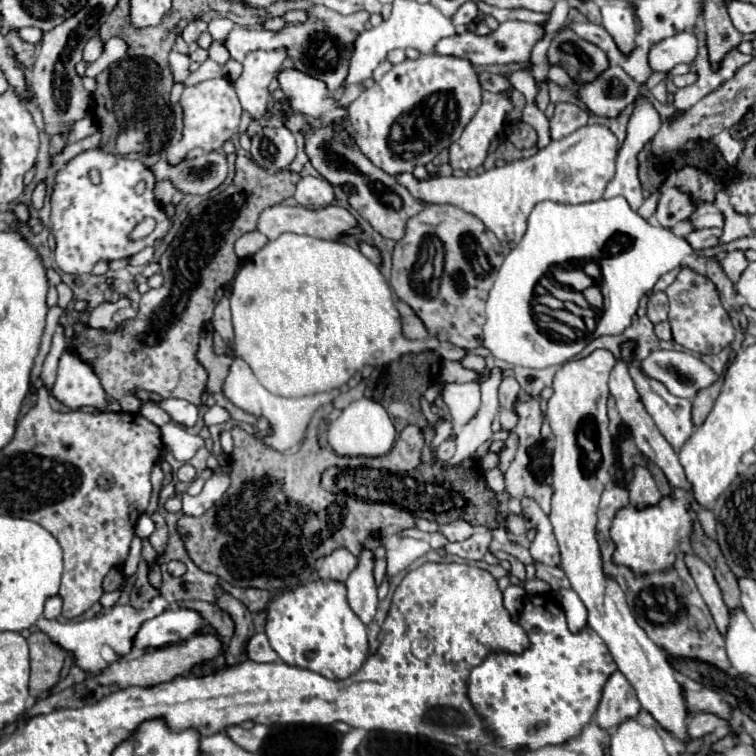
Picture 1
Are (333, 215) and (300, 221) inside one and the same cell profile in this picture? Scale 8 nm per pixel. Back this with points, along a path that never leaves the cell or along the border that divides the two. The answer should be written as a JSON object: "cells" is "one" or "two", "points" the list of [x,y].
{"cells":"one","points":[[316,219]]}

